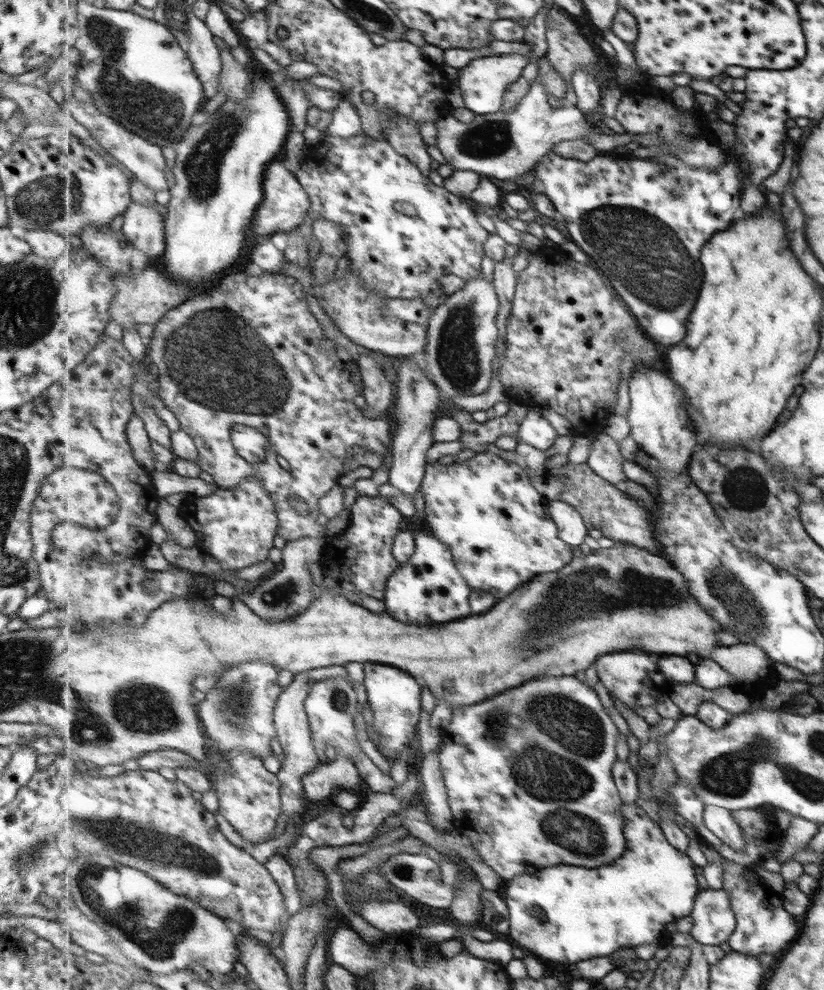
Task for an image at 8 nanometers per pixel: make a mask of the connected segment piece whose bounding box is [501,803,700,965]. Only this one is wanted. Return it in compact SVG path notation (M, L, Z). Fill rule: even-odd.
M623 804L623 813L626 817L626 837L627 837L627 850L623 853L623 856L613 864L613 866L603 866L603 868L581 868L581 866L567 866L567 864L561 864L561 866L553 866L553 868L543 868L543 870L537 870L535 874L521 874L519 873L513 880L506 882L507 887L505 892L501 892L501 896L505 898L508 908L510 909L510 933L508 938L515 945L522 945L524 949L532 951L535 955L541 958L549 958L549 960L557 960L557 962L563 962L565 965L572 965L573 963L581 962L582 960L589 960L592 958L599 958L599 956L609 956L617 954L619 949L635 947L645 944L654 944L663 946L666 944L667 935L665 928L667 924L675 923L679 918L685 918L685 916L691 916L694 912L695 900L698 899L699 882L697 882L697 874L695 874L695 864L693 860L687 856L686 853L681 852L675 845L672 845L667 840L662 825L651 820L647 816L647 812L643 808L633 804ZM538 907L546 916L547 922L539 920L535 916L533 908Z

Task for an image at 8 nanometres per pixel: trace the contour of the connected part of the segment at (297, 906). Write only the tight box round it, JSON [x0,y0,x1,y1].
[265,851,303,916]

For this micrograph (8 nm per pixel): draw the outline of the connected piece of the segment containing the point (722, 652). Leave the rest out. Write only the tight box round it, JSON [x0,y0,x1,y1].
[710,644,775,697]

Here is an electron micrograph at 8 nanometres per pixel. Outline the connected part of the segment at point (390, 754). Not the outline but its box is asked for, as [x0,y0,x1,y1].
[364,662,421,760]

